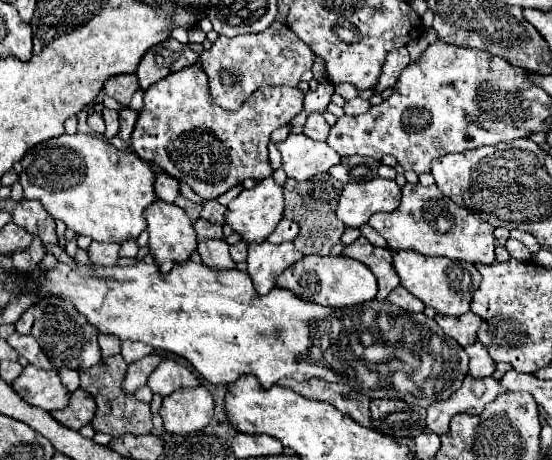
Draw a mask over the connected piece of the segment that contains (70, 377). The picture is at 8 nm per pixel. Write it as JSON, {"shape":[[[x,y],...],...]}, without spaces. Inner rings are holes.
{"shape":[[[65,368],[65,370],[57,370],[57,372],[59,372],[59,376],[63,378],[65,388],[69,388],[71,392],[79,388],[79,372],[77,372],[77,370],[69,370],[69,368]]]}

